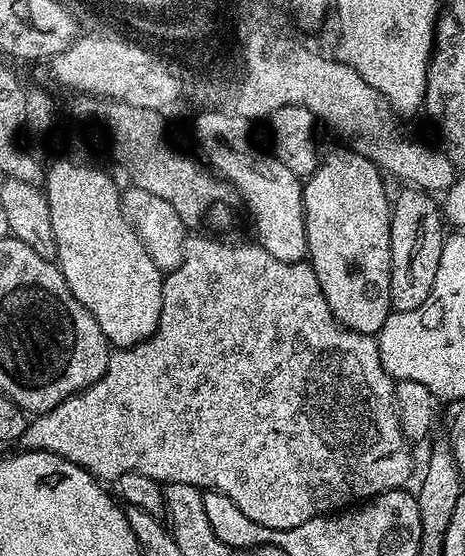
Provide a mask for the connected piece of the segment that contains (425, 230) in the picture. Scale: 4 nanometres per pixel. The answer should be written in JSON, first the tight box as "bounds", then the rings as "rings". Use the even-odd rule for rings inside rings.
{"bounds":[390,186,444,311],"rings":[[[403,186],[401,190],[398,196],[393,196],[390,212],[390,305],[396,311],[411,311],[420,309],[420,305],[424,305],[424,301],[428,301],[432,293],[432,285],[436,281],[436,269],[440,269],[444,219],[439,214],[439,200],[431,192],[408,186]]]}

